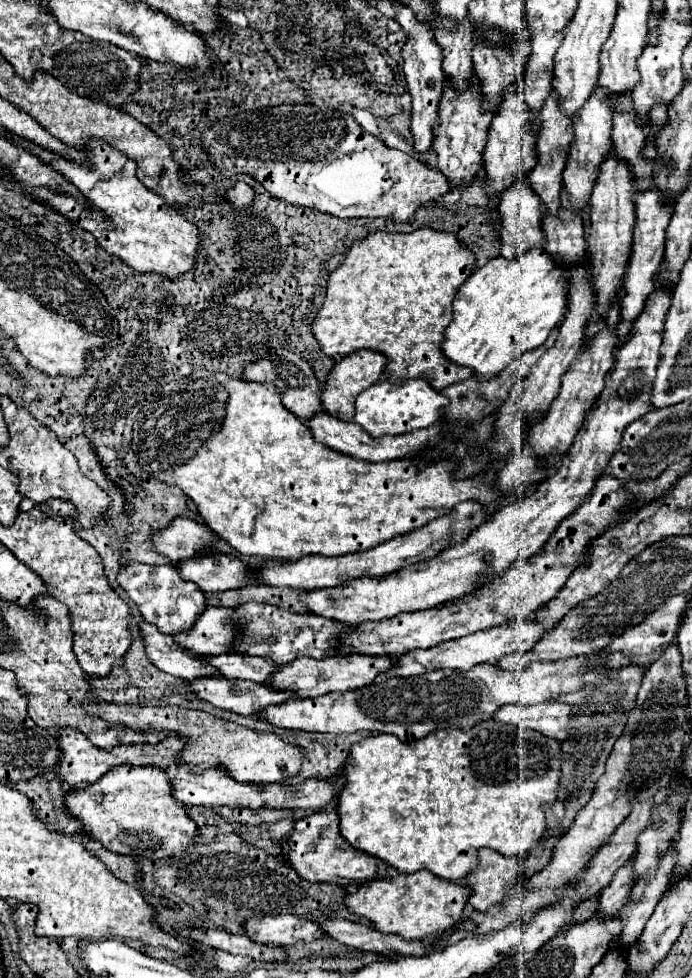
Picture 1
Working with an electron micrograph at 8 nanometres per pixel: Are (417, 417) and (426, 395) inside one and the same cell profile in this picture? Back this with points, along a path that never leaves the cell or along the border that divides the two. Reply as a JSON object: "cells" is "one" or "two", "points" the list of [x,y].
{"cells":"one","points":[[421,410]]}

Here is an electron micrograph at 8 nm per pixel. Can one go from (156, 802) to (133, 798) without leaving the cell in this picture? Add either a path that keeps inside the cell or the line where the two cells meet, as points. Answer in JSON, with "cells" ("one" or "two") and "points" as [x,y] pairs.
{"cells":"one","points":[[144,802]]}

